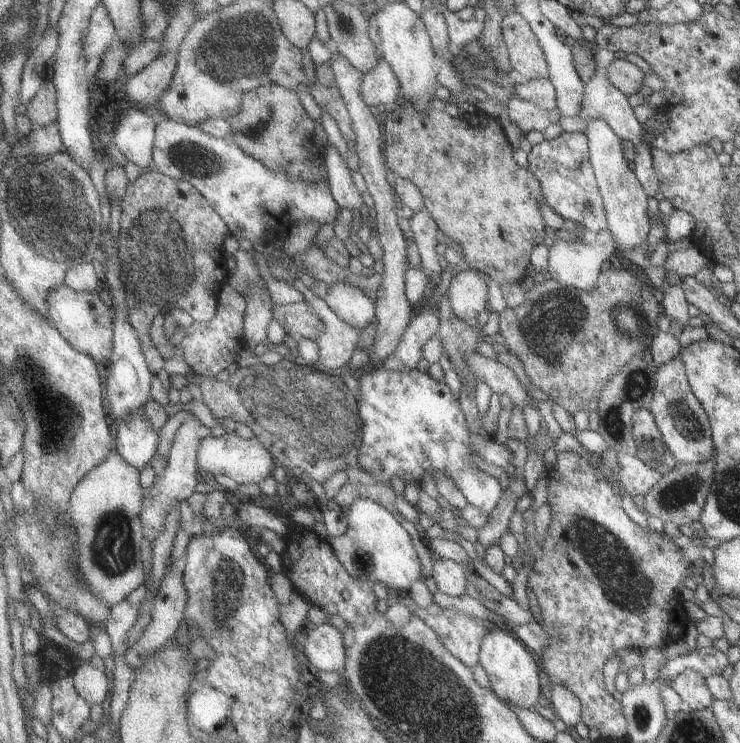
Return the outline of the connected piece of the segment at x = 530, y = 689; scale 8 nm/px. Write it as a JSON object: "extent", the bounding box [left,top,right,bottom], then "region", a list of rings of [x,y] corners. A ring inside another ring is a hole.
{"extent":[479,628,541,710],"region":[[[494,628],[484,636],[483,646],[479,652],[479,663],[486,671],[492,689],[502,702],[514,704],[518,708],[533,710],[539,704],[541,686],[538,682],[540,678],[540,666],[536,664],[537,656],[530,649],[526,648],[517,636],[512,636],[510,632],[502,628]]]}

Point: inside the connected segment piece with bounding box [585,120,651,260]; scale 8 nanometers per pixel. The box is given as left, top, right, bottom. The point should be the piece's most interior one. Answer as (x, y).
(625, 203)

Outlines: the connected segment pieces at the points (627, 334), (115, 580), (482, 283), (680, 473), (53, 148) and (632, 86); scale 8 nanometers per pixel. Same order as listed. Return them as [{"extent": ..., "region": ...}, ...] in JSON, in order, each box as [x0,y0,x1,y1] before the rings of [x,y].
[{"extent":[498,265,661,415],"region":[[[607,265],[600,273],[600,276],[598,276],[595,286],[590,290],[576,290],[576,288],[565,287],[559,282],[556,282],[556,280],[543,276],[535,282],[535,285],[532,286],[530,291],[525,291],[524,302],[522,302],[522,304],[515,308],[506,307],[506,309],[502,310],[500,315],[498,315],[498,333],[506,340],[509,352],[514,353],[522,361],[524,372],[526,372],[526,376],[530,378],[530,382],[532,382],[535,391],[539,396],[548,399],[553,405],[564,407],[564,410],[567,410],[572,415],[579,410],[584,410],[586,413],[597,410],[600,394],[602,394],[602,390],[606,388],[606,384],[608,384],[610,378],[618,374],[618,370],[620,370],[622,366],[626,366],[628,362],[632,362],[632,358],[644,356],[644,352],[650,348],[653,336],[659,331],[657,322],[661,315],[661,304],[658,293],[651,285],[641,282],[636,274],[632,274],[632,271],[633,270],[629,272],[626,269],[612,269],[610,265]]]},{"extent":[68,450,148,607],"region":[[[114,450],[108,460],[91,470],[76,488],[68,510],[78,532],[76,550],[80,552],[79,567],[86,584],[102,602],[112,607],[146,584],[142,550],[147,539],[142,513],[148,490],[140,482],[140,471]]]},{"extent":[448,270,488,326],"region":[[[462,270],[452,280],[448,298],[465,323],[477,326],[476,318],[488,307],[488,276],[480,270]]]},{"extent":[642,456,715,527],"region":[[[714,456],[701,463],[677,463],[645,494],[642,511],[649,516],[658,516],[664,523],[674,523],[677,527],[688,526],[699,520],[707,499],[707,493],[715,476]]]},{"extent":[13,121,66,158],"region":[[[56,121],[42,128],[35,127],[30,136],[20,139],[14,146],[13,158],[30,155],[54,156],[64,150],[66,148],[60,122]]]},{"extent":[606,58,644,97],"region":[[[614,58],[610,66],[606,68],[606,76],[610,84],[623,92],[627,97],[637,93],[644,86],[644,73],[640,68],[626,60]]]}]

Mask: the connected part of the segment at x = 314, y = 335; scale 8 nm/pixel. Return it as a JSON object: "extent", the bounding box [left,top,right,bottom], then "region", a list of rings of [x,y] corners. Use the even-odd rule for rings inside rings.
{"extent":[274,302,326,340],"region":[[[306,302],[274,304],[275,319],[293,335],[302,335],[310,340],[318,340],[326,332],[326,322],[316,316],[316,310]]]}

